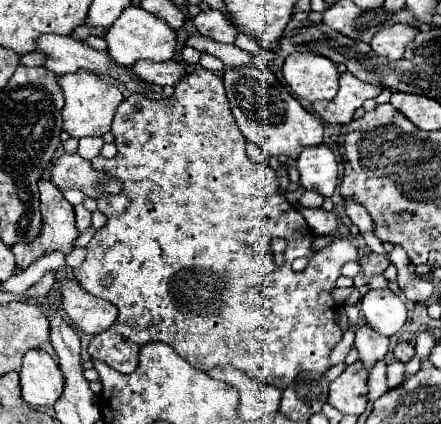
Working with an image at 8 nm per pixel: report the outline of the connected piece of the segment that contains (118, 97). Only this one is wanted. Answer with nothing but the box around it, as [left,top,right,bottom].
[59,72,123,138]

